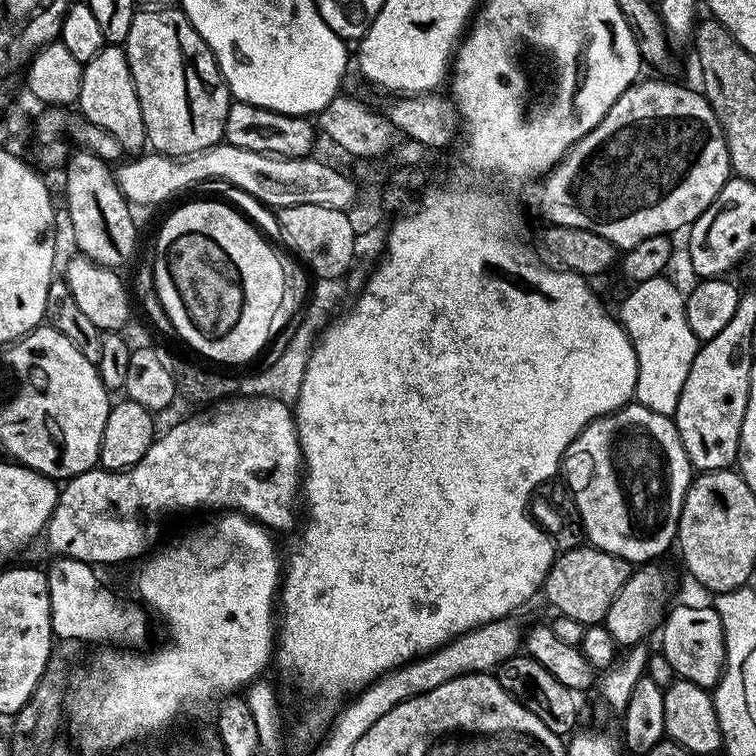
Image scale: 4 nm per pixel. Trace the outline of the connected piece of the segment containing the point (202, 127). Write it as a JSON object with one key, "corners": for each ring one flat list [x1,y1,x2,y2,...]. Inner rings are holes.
{"corners":[[179,7,137,11,134,22,130,22,130,34,124,39,122,47,128,53,130,74,134,78,138,102,142,106,146,144,153,153,179,158,198,154,224,140,230,103,228,84,224,81,214,54,198,30,194,30,185,12]]}

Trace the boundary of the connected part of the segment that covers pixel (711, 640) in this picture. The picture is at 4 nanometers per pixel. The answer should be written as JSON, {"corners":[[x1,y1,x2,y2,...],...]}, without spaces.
{"corners":[[680,604,667,613,659,629,659,646,669,660,675,675,694,682,699,688,715,689,724,672,724,631,715,607,699,608,696,604]]}

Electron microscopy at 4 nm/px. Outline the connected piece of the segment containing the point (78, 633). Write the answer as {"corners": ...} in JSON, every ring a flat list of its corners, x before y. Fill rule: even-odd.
{"corners":[[65,556,53,559,51,563,46,571,52,607,52,635,57,641,104,640,100,642,112,646,144,646,140,644,148,640,149,613,139,603,119,600,96,577,97,569,91,564]]}

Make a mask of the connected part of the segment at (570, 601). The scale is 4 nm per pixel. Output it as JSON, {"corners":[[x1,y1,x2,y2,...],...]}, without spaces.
{"corners":[[581,546,569,552,559,553,553,559,548,573,544,578,542,596,548,599,548,604,566,618,574,618,574,622,585,626,603,624,610,610,610,602,618,598,618,590,626,586,628,577,634,571,629,561,618,558,601,548]]}

